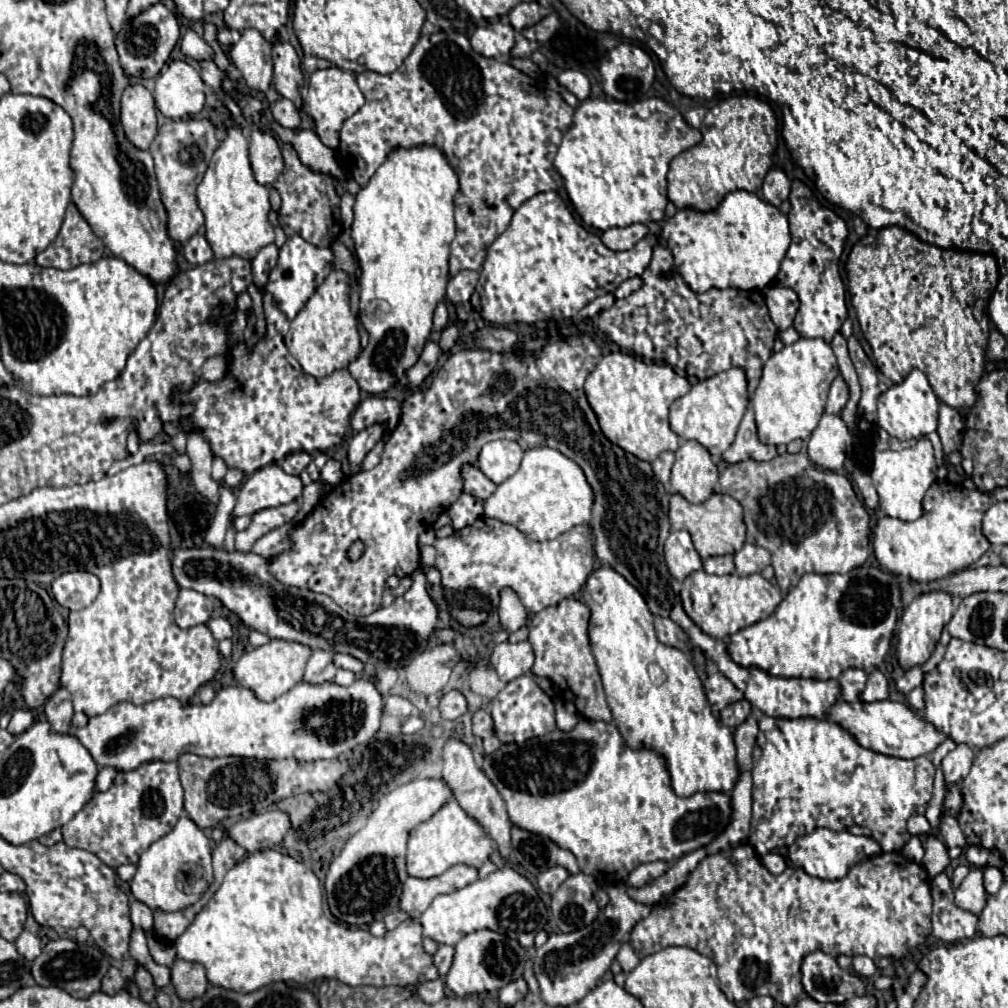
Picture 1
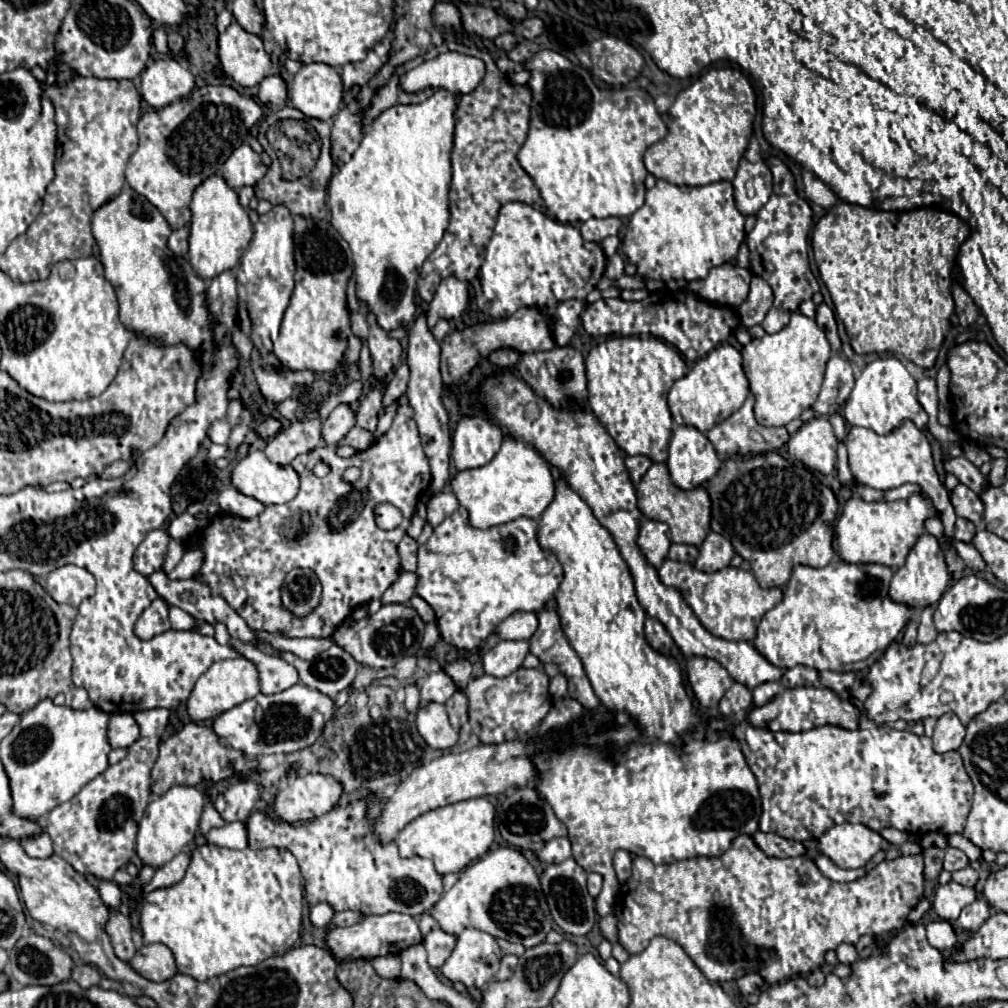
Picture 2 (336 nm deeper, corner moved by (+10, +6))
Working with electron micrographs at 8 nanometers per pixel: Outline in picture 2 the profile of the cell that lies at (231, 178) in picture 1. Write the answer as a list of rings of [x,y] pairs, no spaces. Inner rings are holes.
[[[220,175],[206,179],[192,199],[192,221],[190,221],[190,251],[188,261],[202,279],[214,279],[226,269],[234,269],[252,241],[252,223],[248,211],[238,203],[238,195]]]

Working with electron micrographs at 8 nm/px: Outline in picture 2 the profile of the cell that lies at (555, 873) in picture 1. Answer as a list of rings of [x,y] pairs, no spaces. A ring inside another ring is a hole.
[[[556,837],[556,839],[550,839],[540,851],[538,851],[538,857],[542,863],[550,865],[550,863],[562,863],[564,859],[568,859],[572,855],[572,849],[570,849],[570,839],[568,837]]]

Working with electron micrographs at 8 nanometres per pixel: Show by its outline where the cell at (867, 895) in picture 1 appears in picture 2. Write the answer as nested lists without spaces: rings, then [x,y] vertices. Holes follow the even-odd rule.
[[[738,835],[732,841],[732,847],[716,857],[716,859],[686,859],[686,861],[678,861],[672,865],[654,865],[650,859],[634,855],[632,857],[632,875],[630,879],[626,879],[620,885],[620,891],[616,895],[616,903],[614,903],[614,915],[618,919],[618,941],[620,945],[630,953],[640,953],[648,947],[650,939],[656,935],[668,937],[672,941],[676,941],[678,945],[682,945],[682,949],[692,957],[692,961],[698,965],[698,969],[714,983],[724,983],[730,979],[740,979],[740,975],[746,975],[748,971],[756,971],[760,973],[768,983],[778,983],[784,979],[790,979],[794,975],[806,977],[812,969],[824,965],[824,953],[828,949],[836,949],[840,943],[856,943],[862,935],[886,935],[890,931],[898,931],[900,927],[904,927],[908,923],[908,913],[918,905],[918,901],[924,897],[924,875],[922,875],[924,863],[922,863],[922,855],[914,855],[914,857],[896,857],[894,861],[882,861],[880,865],[876,865],[870,873],[866,873],[864,877],[852,881],[852,883],[834,883],[830,879],[826,879],[818,867],[814,865],[814,860],[805,856],[798,856],[794,858],[776,858],[768,857],[760,851],[760,847],[754,843],[754,839],[750,835]]]

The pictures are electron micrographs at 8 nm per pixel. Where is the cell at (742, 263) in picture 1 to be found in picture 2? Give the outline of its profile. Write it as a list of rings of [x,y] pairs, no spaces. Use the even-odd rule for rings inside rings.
[[[658,179],[656,185],[646,191],[646,203],[628,219],[620,245],[628,263],[632,263],[644,279],[694,281],[704,279],[704,275],[708,275],[712,267],[734,261],[738,247],[744,241],[744,215],[740,215],[740,211],[736,209],[732,193],[734,189],[730,181],[708,183],[702,187],[688,187]]]

